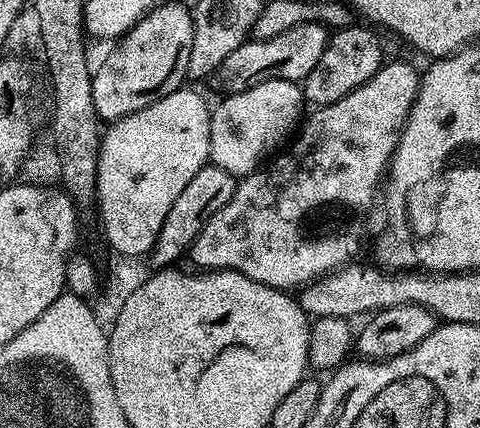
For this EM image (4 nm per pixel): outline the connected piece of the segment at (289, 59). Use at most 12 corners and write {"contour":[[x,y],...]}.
{"contour":[[319,21],[253,37],[218,64],[221,95],[303,83],[330,37]]}

